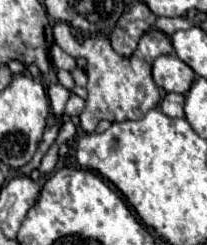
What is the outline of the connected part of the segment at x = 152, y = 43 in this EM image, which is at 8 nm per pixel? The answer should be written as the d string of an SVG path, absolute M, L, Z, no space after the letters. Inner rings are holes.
M65 22L55 24L53 36L55 36L55 42L65 52L69 52L73 58L83 56L87 60L87 68L85 68L85 72L87 72L87 98L85 98L85 108L79 116L81 128L85 132L93 132L99 120L109 120L109 122L141 120L149 110L153 110L159 104L161 92L159 92L157 84L153 82L151 64L155 58L173 52L171 42L163 32L159 32L155 28L151 32L145 32L139 40L135 54L127 60L123 60L117 52L113 52L113 48L105 36L87 38L79 46L79 42L73 38L73 34Z

